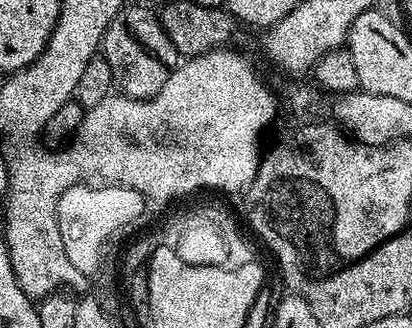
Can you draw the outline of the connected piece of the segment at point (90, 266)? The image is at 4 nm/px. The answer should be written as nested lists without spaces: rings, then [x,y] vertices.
[[[80,184],[65,190],[59,198],[59,206],[56,207],[56,220],[59,222],[59,232],[62,235],[63,248],[71,266],[79,270],[84,276],[97,268],[101,254],[91,254],[91,248],[99,246],[103,238],[121,226],[123,222],[129,222],[137,216],[139,210],[147,210],[147,201],[137,190],[121,185],[103,184],[97,187]]]

